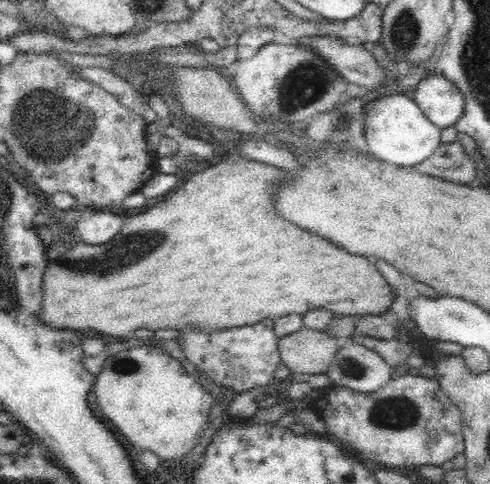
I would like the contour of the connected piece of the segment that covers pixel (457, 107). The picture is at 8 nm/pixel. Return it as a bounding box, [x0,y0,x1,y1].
[414,71,465,130]

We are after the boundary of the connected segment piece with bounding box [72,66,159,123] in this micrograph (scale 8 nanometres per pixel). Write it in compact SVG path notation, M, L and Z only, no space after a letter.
M74 67L72 71L85 81L98 85L102 90L116 97L132 113L142 117L147 123L159 121L156 112L148 103L149 95L134 89L126 79L113 71L101 67Z

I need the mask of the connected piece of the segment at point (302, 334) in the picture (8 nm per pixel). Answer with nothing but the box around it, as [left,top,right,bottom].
[278,327,343,375]

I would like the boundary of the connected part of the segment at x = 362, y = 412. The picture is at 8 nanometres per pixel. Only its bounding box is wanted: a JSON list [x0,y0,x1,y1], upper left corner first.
[308,374,465,468]

